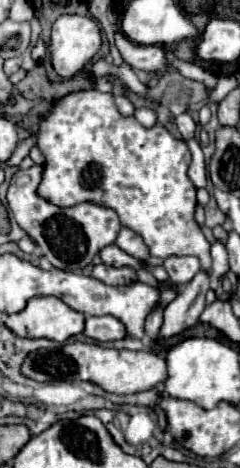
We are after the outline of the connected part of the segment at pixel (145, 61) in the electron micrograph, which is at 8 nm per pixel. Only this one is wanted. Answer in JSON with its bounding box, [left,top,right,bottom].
[116,33,166,73]

